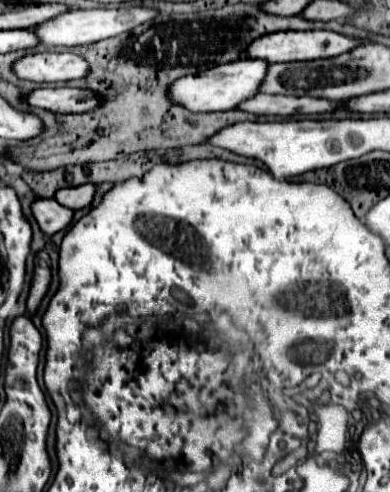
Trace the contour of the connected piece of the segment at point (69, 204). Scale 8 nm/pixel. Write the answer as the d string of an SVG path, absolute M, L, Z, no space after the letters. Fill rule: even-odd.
M83 184L83 186L75 186L75 188L61 188L55 192L55 200L71 210L79 210L91 204L95 194L95 186L93 184Z

